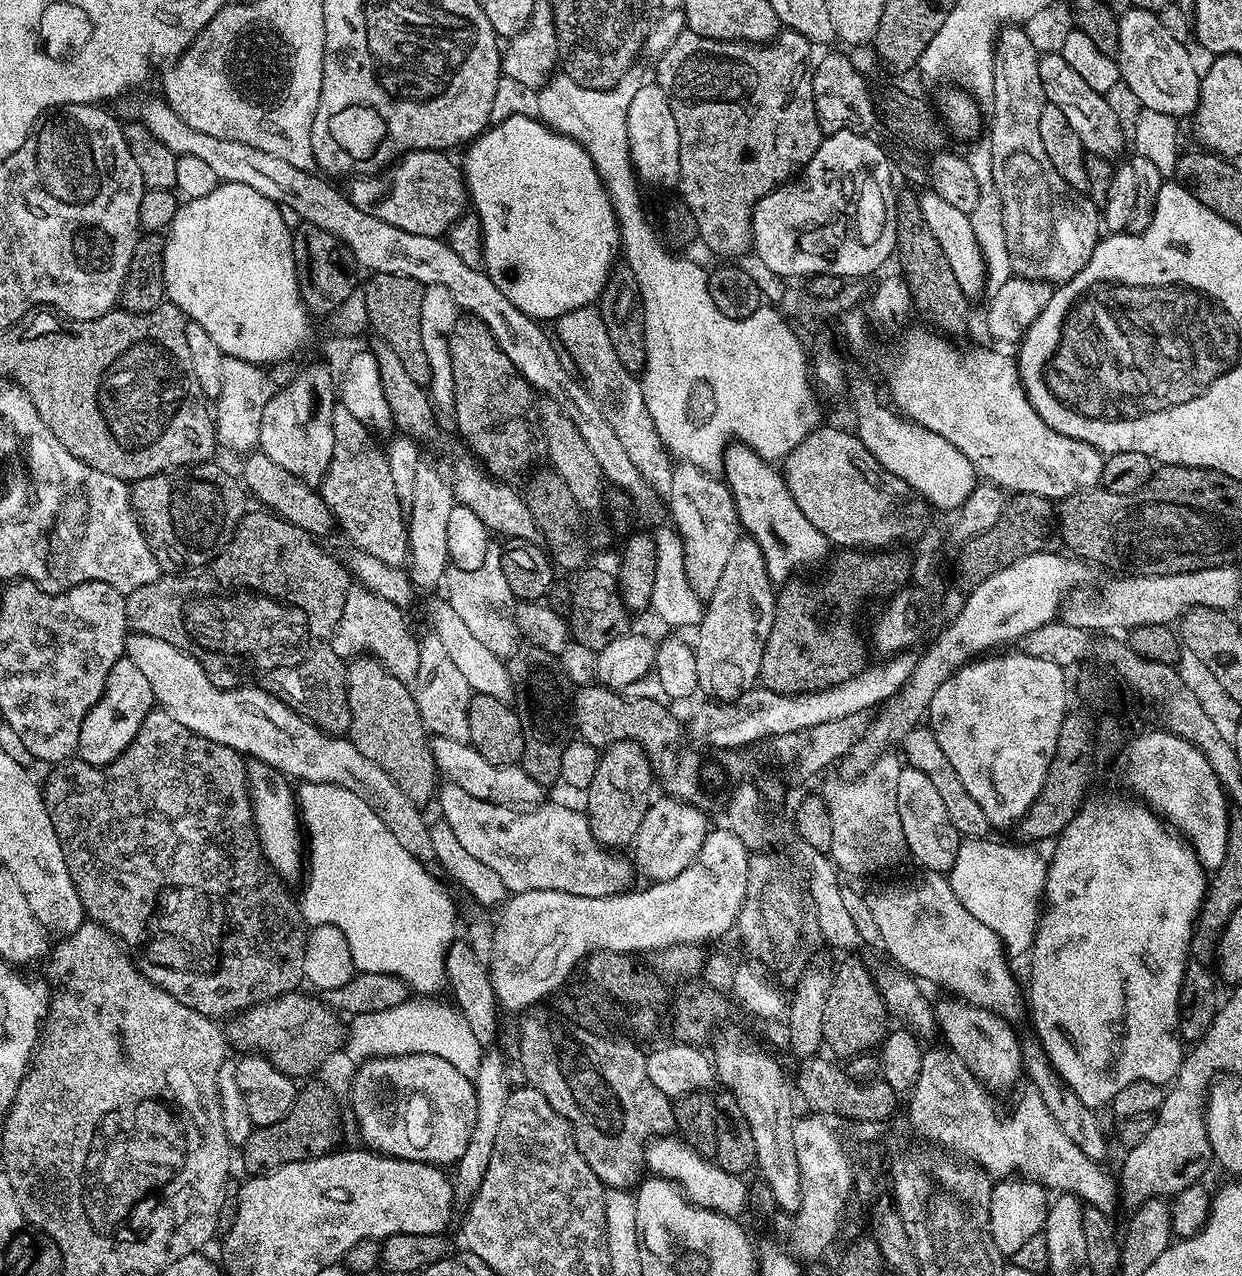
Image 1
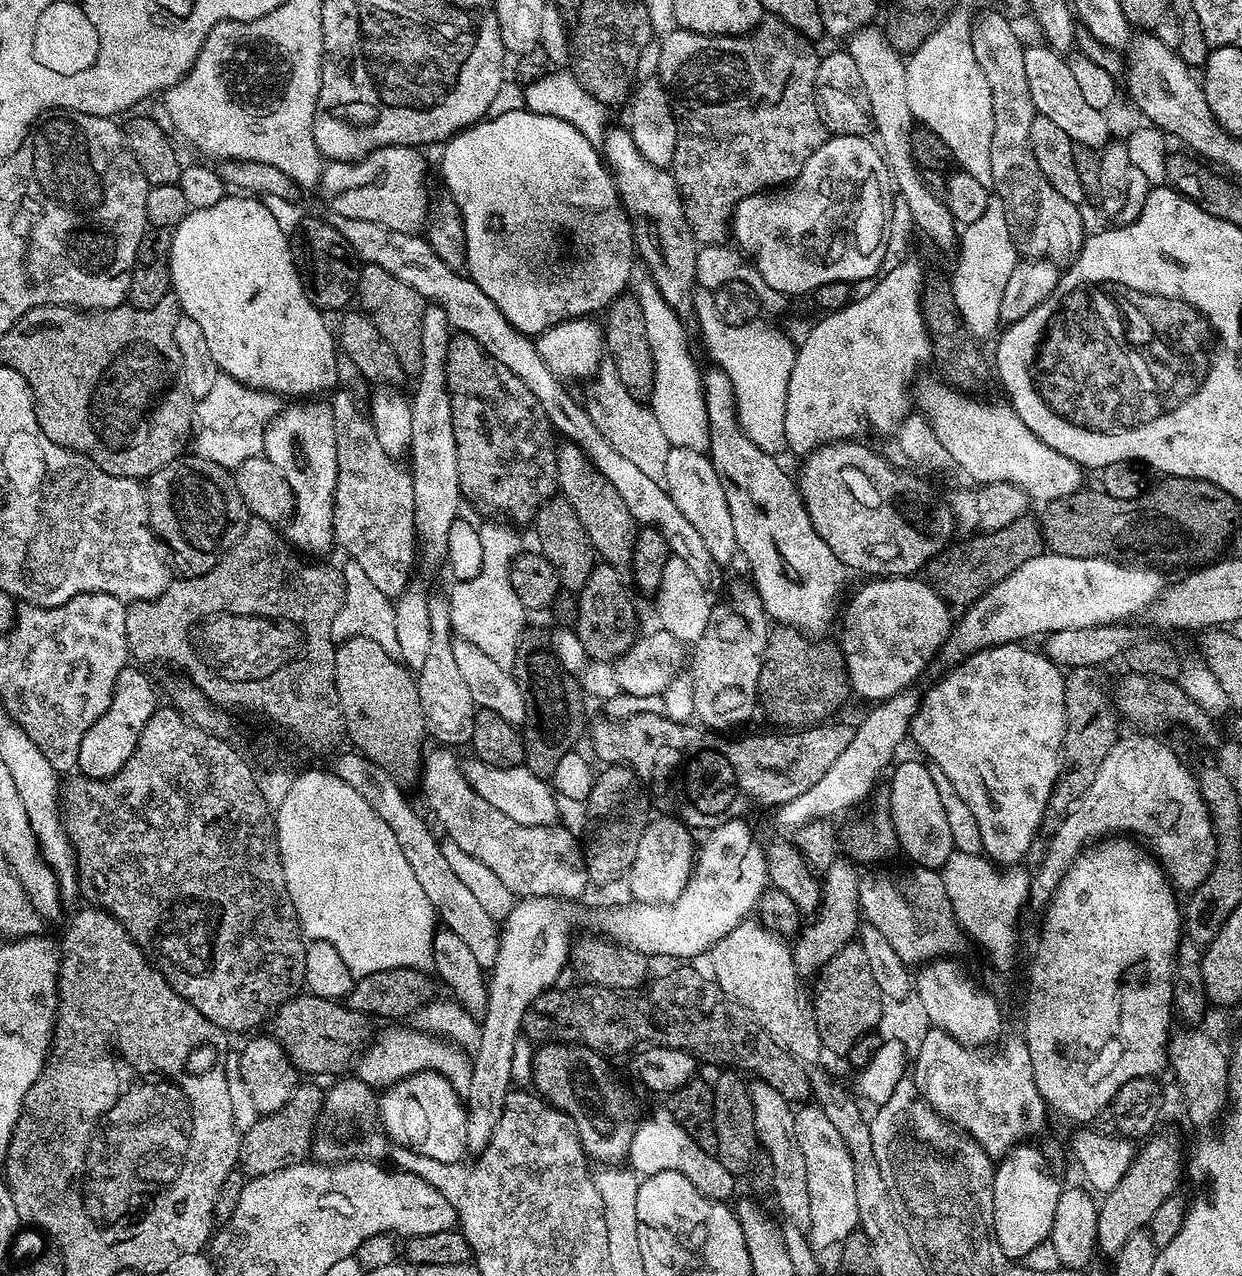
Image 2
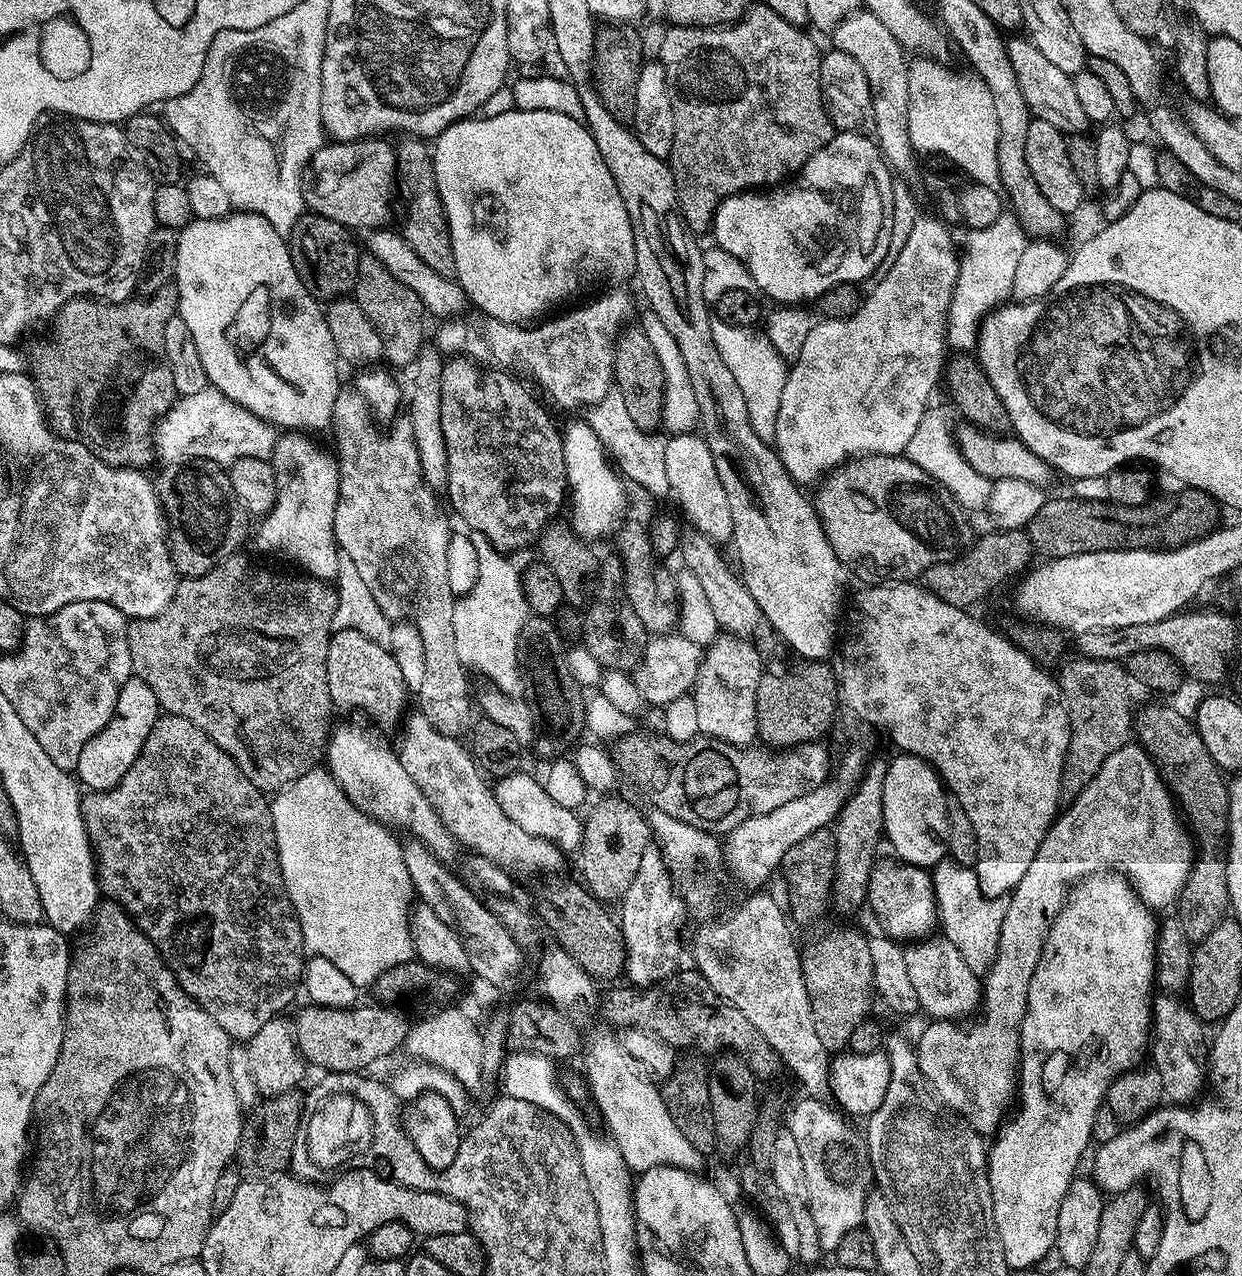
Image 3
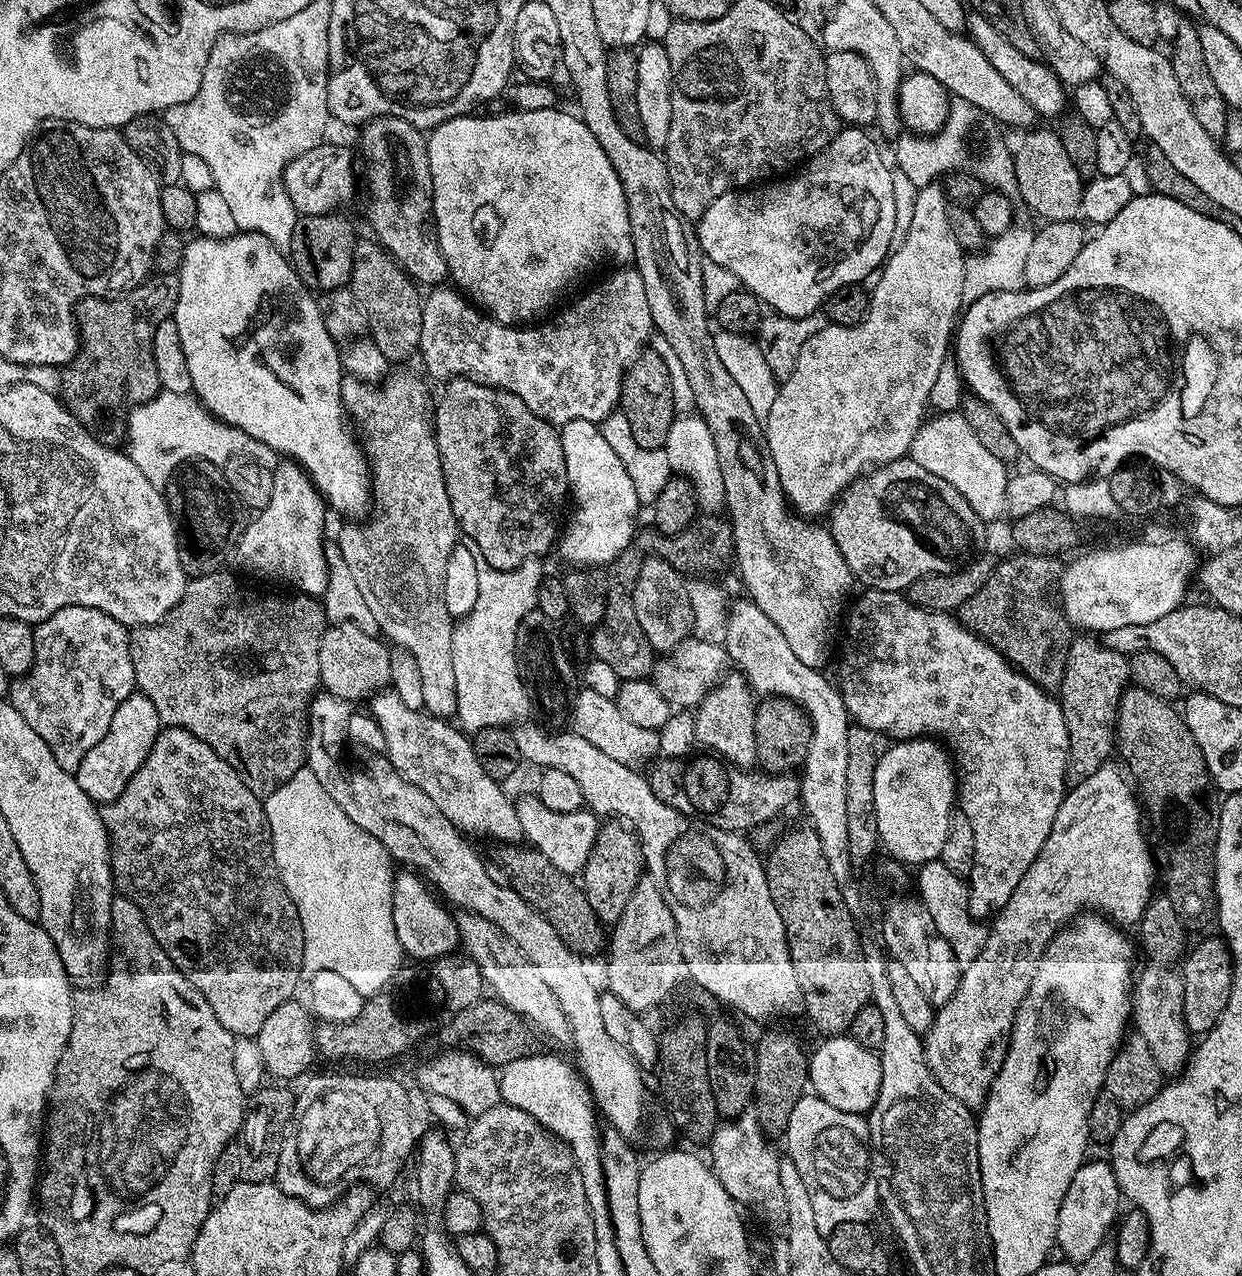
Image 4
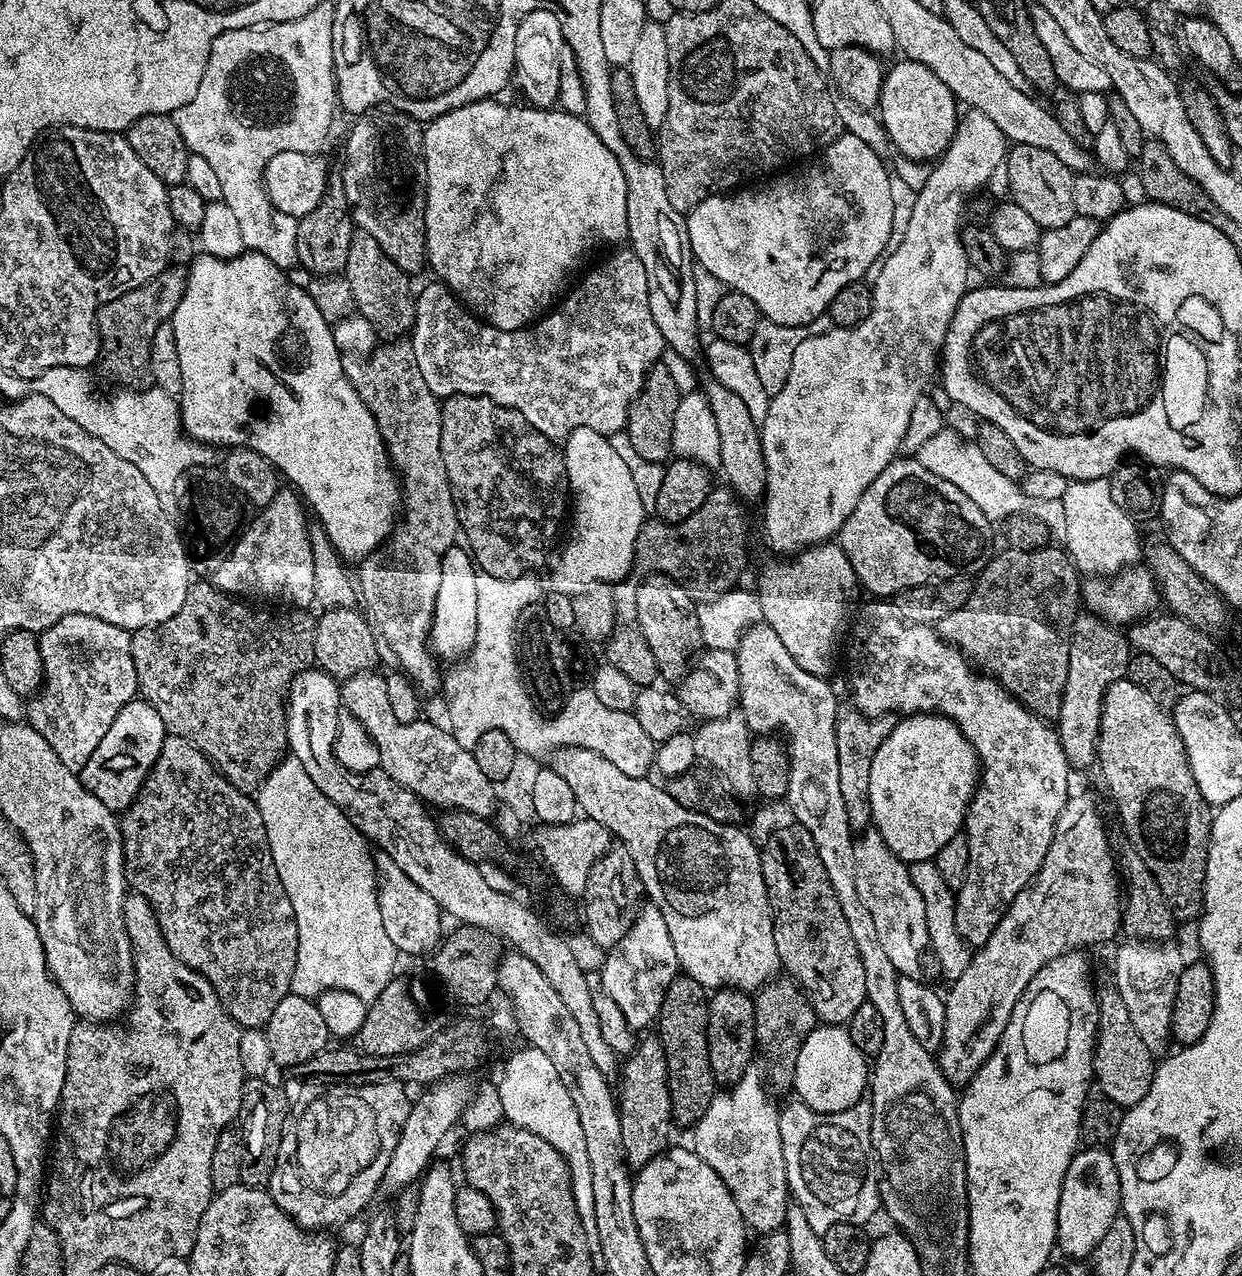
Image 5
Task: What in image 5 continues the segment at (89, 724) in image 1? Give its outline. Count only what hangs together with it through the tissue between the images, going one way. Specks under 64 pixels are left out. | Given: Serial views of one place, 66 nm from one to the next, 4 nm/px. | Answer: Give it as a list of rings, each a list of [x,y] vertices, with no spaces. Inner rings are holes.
[[[137,698],[126,702],[126,706],[118,710],[102,742],[98,742],[98,750],[90,754],[86,766],[78,773],[84,788],[90,790],[90,794],[94,794],[102,806],[117,814],[124,813],[144,789],[146,778],[160,757],[165,735],[162,717],[148,700]]]

